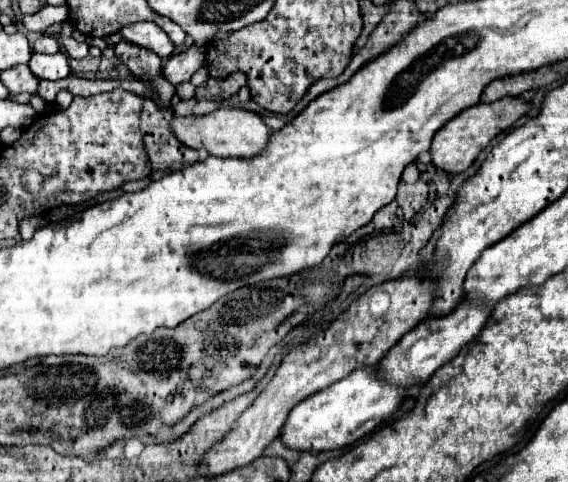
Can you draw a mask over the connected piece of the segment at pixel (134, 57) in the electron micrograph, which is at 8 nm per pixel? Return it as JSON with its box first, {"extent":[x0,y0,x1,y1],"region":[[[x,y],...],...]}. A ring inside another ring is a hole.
{"extent":[114,39,176,107],"region":[[[124,39],[114,47],[114,51],[116,51],[116,59],[120,63],[124,63],[136,79],[146,81],[156,89],[158,97],[154,101],[160,107],[170,107],[170,99],[176,89],[170,81],[166,81],[162,77],[162,59],[158,59],[158,55],[154,51],[138,47]],[[158,69],[160,69],[160,73],[158,73]]]}

